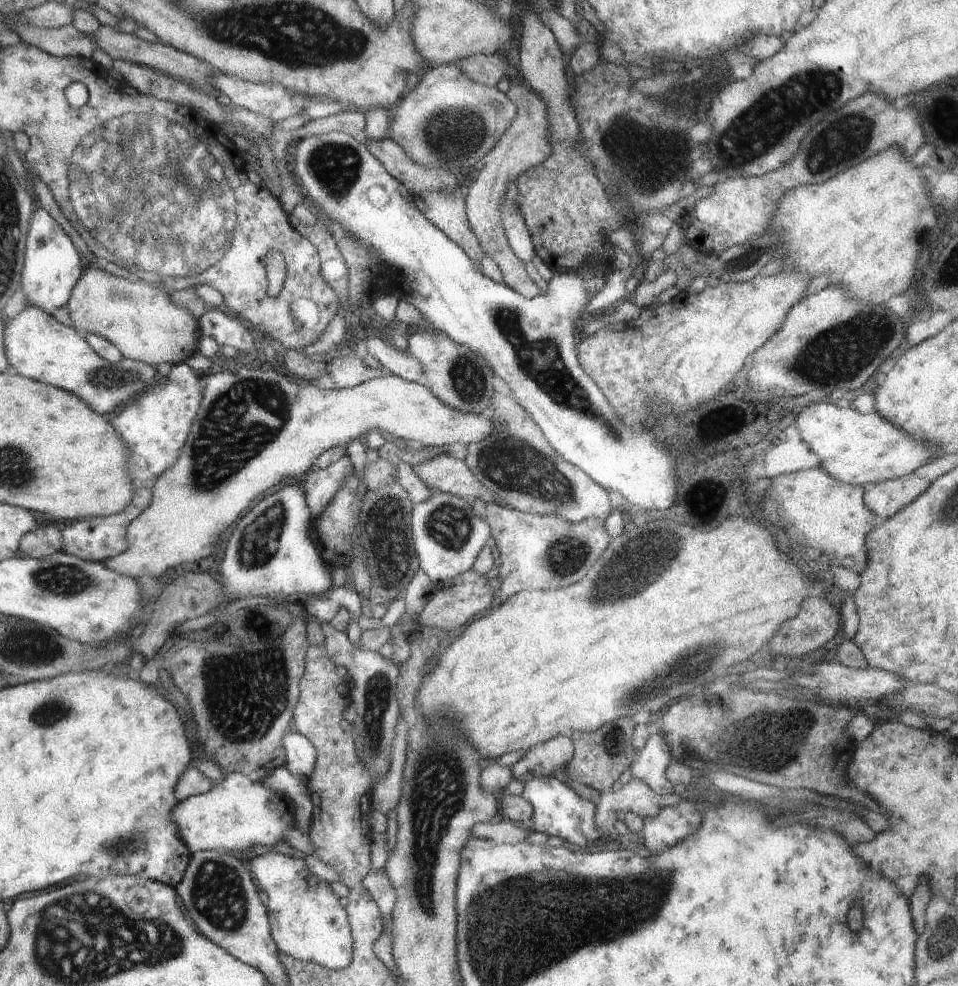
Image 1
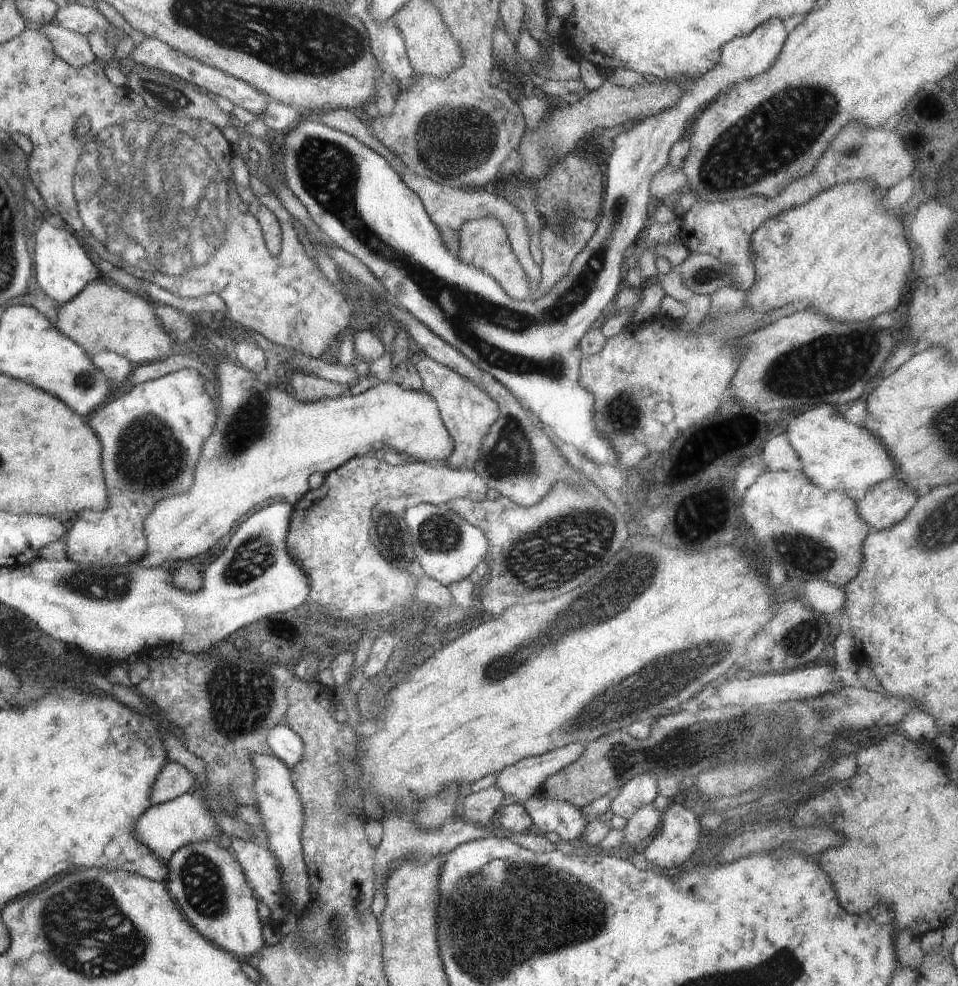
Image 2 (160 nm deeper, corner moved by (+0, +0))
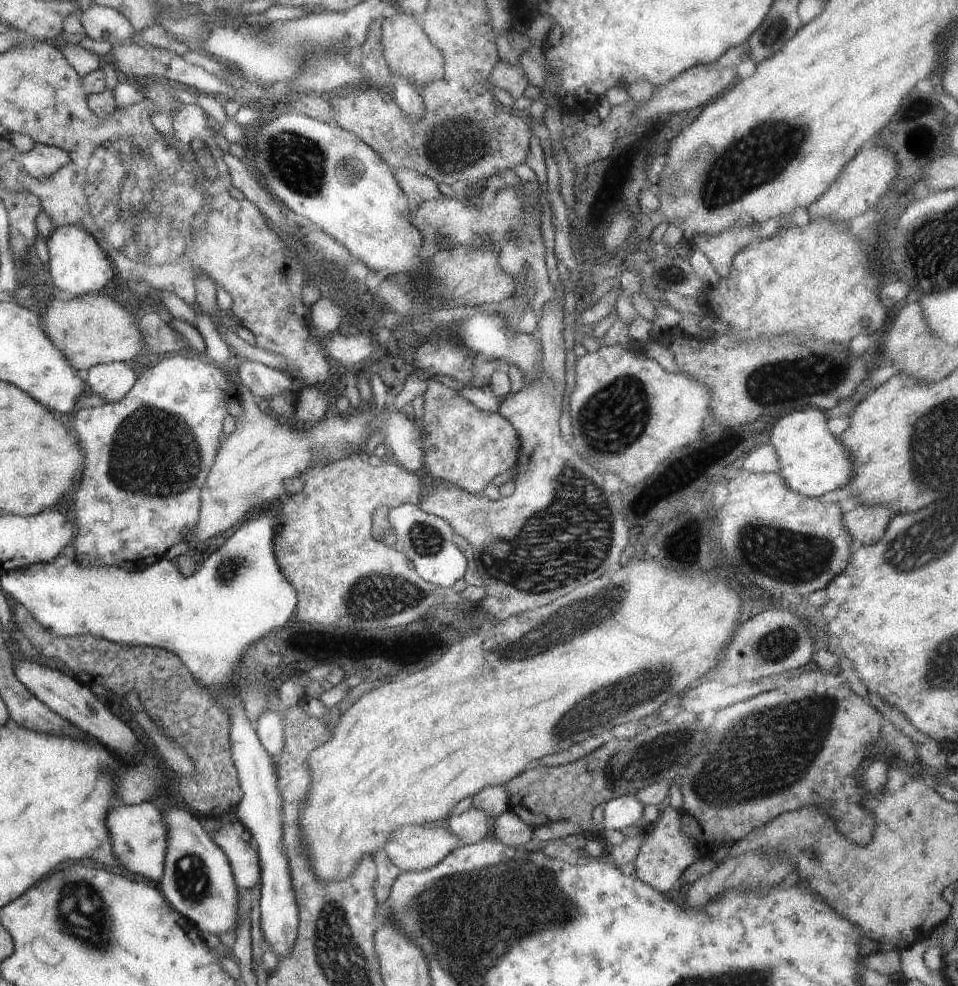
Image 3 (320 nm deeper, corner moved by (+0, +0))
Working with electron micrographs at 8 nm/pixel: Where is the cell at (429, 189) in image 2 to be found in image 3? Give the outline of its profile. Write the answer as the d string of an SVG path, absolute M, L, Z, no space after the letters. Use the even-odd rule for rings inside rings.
M396 169L395 179L407 196L410 212L415 212L419 202L438 200L443 197L435 180L412 169Z

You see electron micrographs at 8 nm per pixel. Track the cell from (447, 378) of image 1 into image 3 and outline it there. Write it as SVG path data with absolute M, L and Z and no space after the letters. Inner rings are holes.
M425 378L427 390L422 394L424 399L423 449L425 452L423 470L440 481L445 481L471 495L478 495L492 482L494 476L518 465L521 452L521 441L517 430L500 413L480 411L474 404L459 396L440 382Z

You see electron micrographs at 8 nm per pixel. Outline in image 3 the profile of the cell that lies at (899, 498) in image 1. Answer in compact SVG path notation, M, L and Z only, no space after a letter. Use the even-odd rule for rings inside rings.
M856 505L854 510L850 510L843 514L843 525L853 538L854 546L866 546L878 542L882 538L889 520L894 517L896 513L892 513L891 509L879 505Z

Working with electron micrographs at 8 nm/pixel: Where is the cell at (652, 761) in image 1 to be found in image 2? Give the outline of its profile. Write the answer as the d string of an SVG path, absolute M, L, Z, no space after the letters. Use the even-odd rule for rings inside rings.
M650 775L632 777L610 803L608 811L629 821L640 807L652 805L656 800L659 795L658 782L659 779Z

